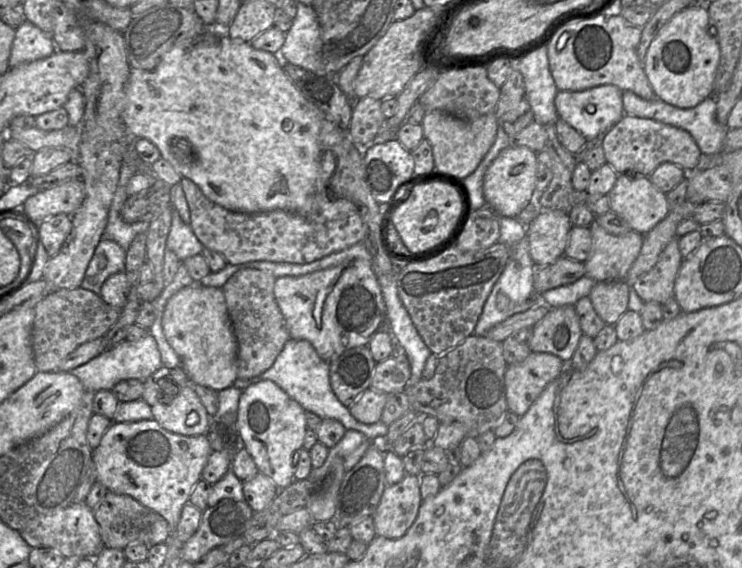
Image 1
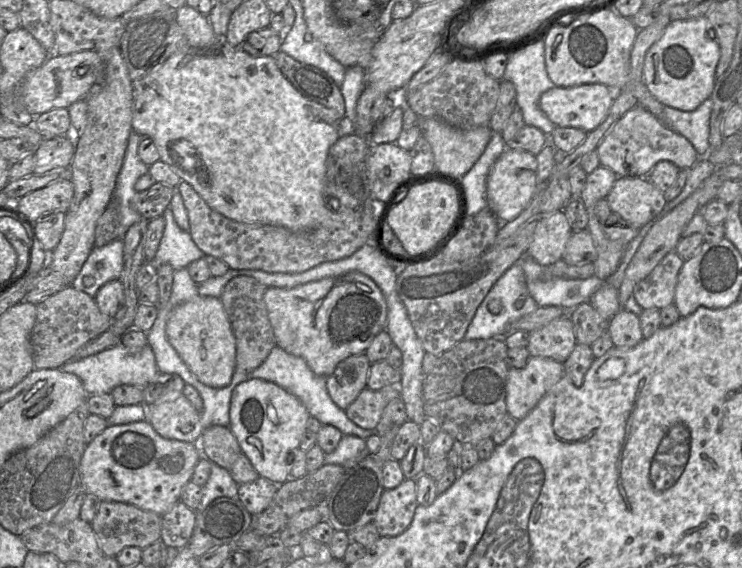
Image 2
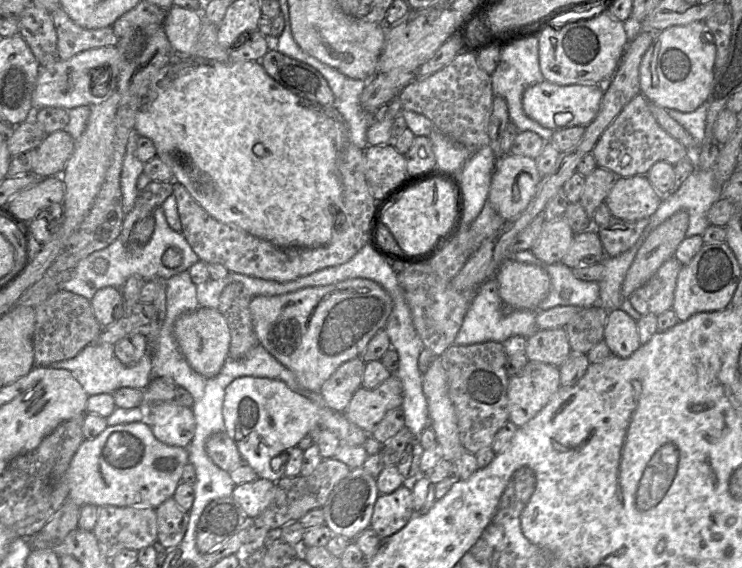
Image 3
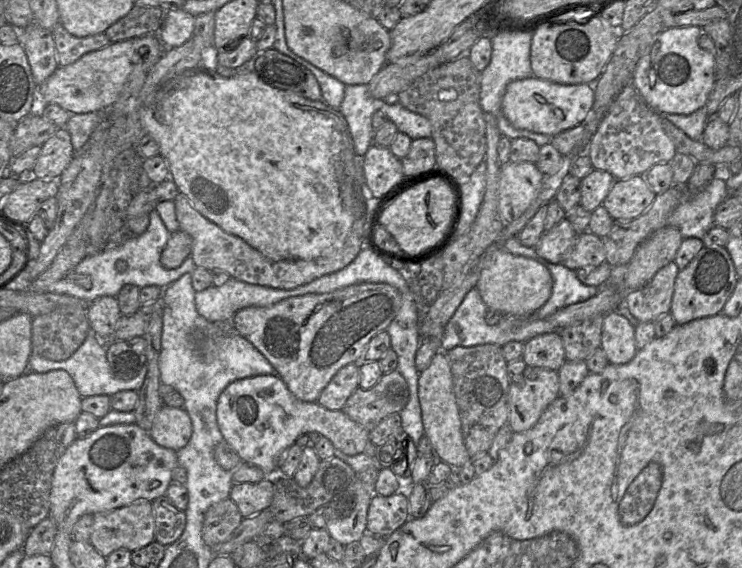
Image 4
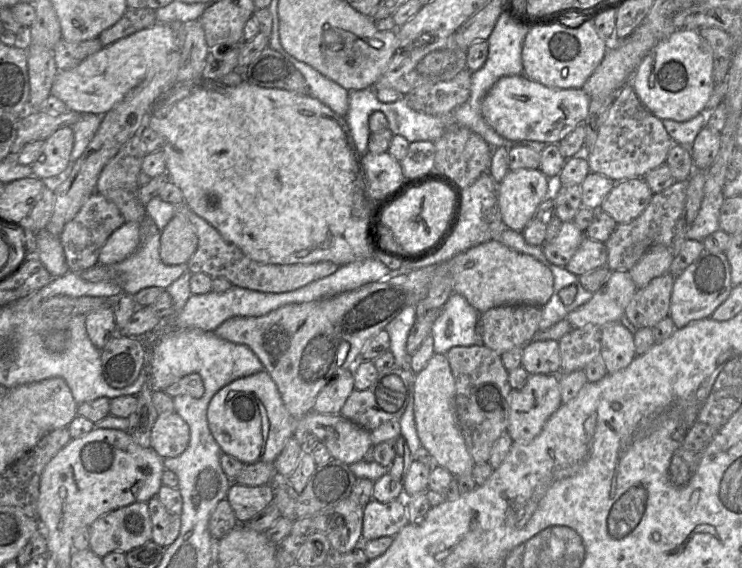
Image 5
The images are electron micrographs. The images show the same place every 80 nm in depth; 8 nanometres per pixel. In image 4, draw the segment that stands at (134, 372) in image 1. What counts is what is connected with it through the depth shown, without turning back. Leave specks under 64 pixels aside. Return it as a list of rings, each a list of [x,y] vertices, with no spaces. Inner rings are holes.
[[[90,331],[75,353],[64,361],[52,361],[41,356],[31,354],[27,372],[46,373],[52,370],[64,370],[73,379],[82,398],[96,395],[112,396],[119,391],[133,390],[138,392],[144,384],[148,368],[145,365],[136,377],[131,380],[120,380],[114,377],[106,356],[106,344],[93,331]]]

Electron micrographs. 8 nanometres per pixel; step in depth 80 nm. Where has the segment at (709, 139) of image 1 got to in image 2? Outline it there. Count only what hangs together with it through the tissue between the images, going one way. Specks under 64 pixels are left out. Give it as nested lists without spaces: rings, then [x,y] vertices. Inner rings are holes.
[[[706,99],[693,111],[681,111],[664,106],[662,123],[685,137],[702,157],[710,152],[709,133],[712,100]]]

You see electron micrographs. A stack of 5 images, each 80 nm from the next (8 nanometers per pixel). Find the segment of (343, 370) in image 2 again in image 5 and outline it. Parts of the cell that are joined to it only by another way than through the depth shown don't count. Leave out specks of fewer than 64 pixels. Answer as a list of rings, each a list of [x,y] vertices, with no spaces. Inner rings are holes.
[[[353,369],[339,372],[319,393],[313,411],[319,414],[340,414],[354,390]]]

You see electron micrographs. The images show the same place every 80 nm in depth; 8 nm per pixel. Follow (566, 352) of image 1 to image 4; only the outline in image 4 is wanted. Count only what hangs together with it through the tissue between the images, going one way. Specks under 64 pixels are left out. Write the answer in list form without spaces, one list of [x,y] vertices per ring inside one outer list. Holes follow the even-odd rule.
[[[560,332],[541,334],[525,342],[522,359],[529,367],[558,371],[566,361]]]

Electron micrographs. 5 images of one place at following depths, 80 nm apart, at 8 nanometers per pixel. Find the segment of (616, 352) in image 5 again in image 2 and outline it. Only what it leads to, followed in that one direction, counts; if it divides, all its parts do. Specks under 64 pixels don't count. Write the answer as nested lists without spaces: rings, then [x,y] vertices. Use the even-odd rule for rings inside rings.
[[[622,308],[607,325],[613,345],[620,348],[631,348],[643,339],[639,316]]]

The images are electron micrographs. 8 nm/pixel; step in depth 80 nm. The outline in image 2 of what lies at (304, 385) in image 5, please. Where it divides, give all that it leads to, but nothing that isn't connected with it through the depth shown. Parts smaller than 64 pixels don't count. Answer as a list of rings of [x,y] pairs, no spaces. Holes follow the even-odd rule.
[[[352,271],[290,289],[269,287],[264,302],[276,346],[305,360],[318,376],[328,377],[347,357],[365,353],[376,335],[385,329],[387,304],[376,283]]]

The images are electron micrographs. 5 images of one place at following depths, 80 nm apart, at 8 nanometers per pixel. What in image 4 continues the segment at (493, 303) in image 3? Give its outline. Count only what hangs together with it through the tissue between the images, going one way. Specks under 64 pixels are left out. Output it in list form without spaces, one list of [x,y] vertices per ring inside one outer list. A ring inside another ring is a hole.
[[[473,288],[463,299],[453,316],[449,319],[443,329],[439,341],[439,351],[448,352],[455,347],[472,347],[483,344],[495,344],[503,347],[510,341],[527,342],[528,340],[545,333],[557,331],[549,320],[541,320],[536,317],[529,318],[526,323],[514,330],[504,330],[498,325],[487,323],[488,308],[483,302],[479,291]]]

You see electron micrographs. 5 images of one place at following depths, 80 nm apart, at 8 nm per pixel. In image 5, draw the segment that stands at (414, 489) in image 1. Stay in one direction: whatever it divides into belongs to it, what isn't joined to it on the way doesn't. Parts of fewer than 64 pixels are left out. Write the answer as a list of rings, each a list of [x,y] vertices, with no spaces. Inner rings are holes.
[[[405,498],[389,503],[371,499],[364,507],[362,539],[368,541],[384,536],[394,537],[408,523]]]

